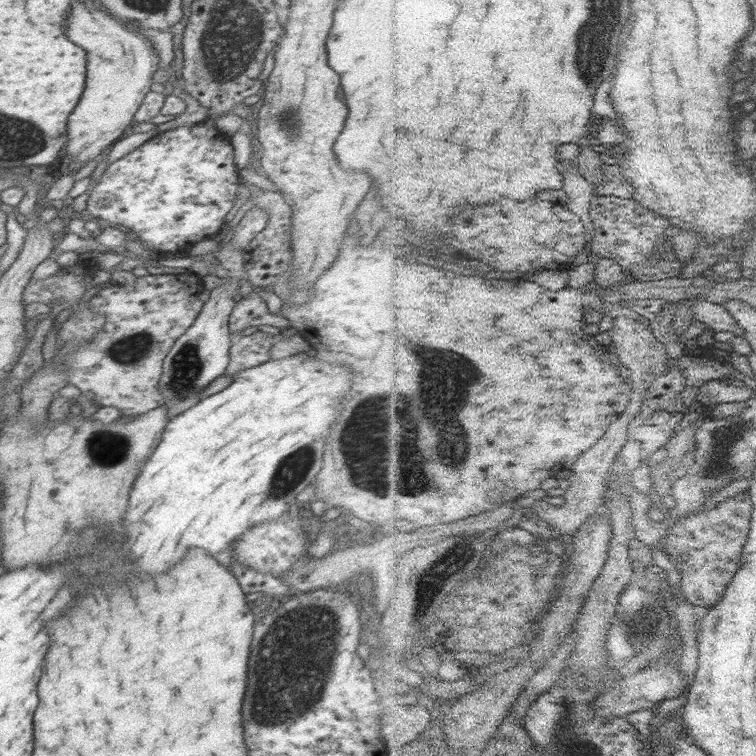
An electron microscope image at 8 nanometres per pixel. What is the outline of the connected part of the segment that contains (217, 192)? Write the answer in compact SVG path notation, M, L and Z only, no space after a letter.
M205 123L159 133L104 171L100 182L89 193L86 210L105 225L114 222L129 228L133 238L150 252L187 252L197 242L216 235L225 223L224 217L235 204L240 181L233 156L233 147L227 135Z

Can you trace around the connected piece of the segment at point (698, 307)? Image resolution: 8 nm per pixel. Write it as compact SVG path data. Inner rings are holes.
M698 299L693 304L693 311L696 320L705 323L714 331L729 331L736 336L743 335L745 332L726 304Z

